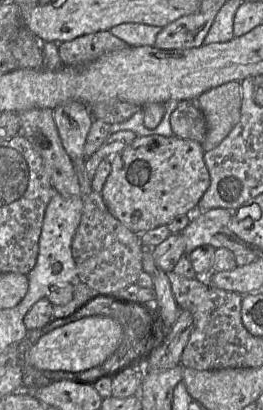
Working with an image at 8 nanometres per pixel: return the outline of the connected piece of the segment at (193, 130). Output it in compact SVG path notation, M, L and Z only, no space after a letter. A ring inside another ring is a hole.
M197 99L182 100L170 115L170 125L175 136L202 143L207 134L207 123Z

